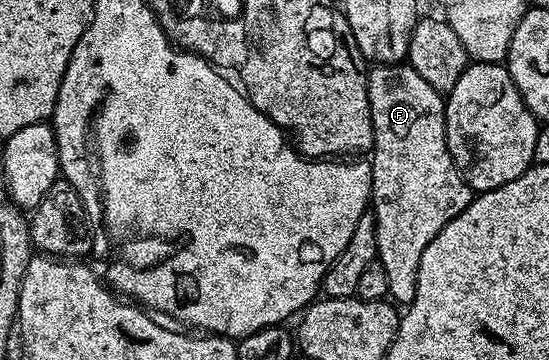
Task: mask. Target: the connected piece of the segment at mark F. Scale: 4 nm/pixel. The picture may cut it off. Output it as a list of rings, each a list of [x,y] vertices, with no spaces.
[[[409,63],[376,64],[367,74],[367,94],[371,108],[371,126],[375,132],[370,154],[373,187],[371,205],[377,223],[377,251],[381,267],[389,278],[387,297],[396,306],[406,307],[417,295],[417,271],[425,247],[444,227],[473,200],[473,190],[467,186],[453,163],[447,146],[447,111],[444,94],[438,93]]]

